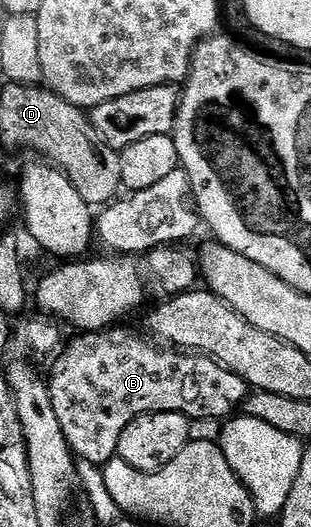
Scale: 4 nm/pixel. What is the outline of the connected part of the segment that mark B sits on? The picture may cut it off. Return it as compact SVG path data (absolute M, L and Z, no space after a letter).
M108 328L102 332L83 332L67 347L62 347L63 355L55 362L51 378L47 382L57 421L61 424L68 448L74 457L104 467L119 453L121 432L137 416L153 412L177 412L186 418L219 418L227 420L242 407L247 399L249 387L241 376L225 369L205 354L184 352L178 348L168 348L154 341L146 342L139 334L123 328Z

